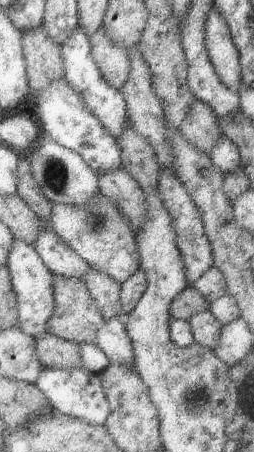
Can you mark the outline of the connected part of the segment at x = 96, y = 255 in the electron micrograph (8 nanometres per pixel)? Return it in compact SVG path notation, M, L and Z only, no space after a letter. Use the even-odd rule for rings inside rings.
M100 192L82 205L52 203L50 228L90 267L122 284L139 270L135 231L129 220Z

